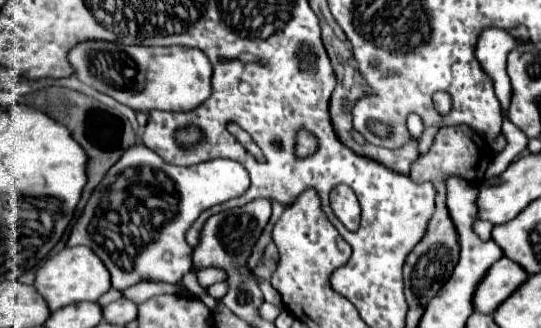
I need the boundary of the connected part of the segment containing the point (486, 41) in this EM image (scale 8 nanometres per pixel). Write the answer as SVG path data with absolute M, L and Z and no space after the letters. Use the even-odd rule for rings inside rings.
M489 27L481 31L481 37L477 37L477 45L475 45L475 57L479 61L479 65L483 67L483 71L489 73L489 77L493 77L493 85L495 85L495 95L503 107L503 113L507 111L509 103L511 103L511 83L505 71L505 61L507 61L507 53L517 45L517 39L511 37L509 33Z

